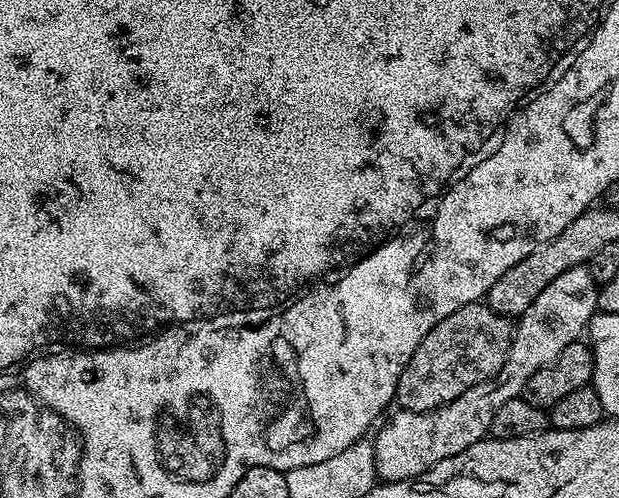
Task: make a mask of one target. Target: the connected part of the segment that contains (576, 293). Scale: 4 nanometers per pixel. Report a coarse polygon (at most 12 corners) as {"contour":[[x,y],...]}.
{"contour":[[585,265],[516,318],[490,381],[371,441],[382,482],[412,481],[485,440],[495,411],[588,330]]}

